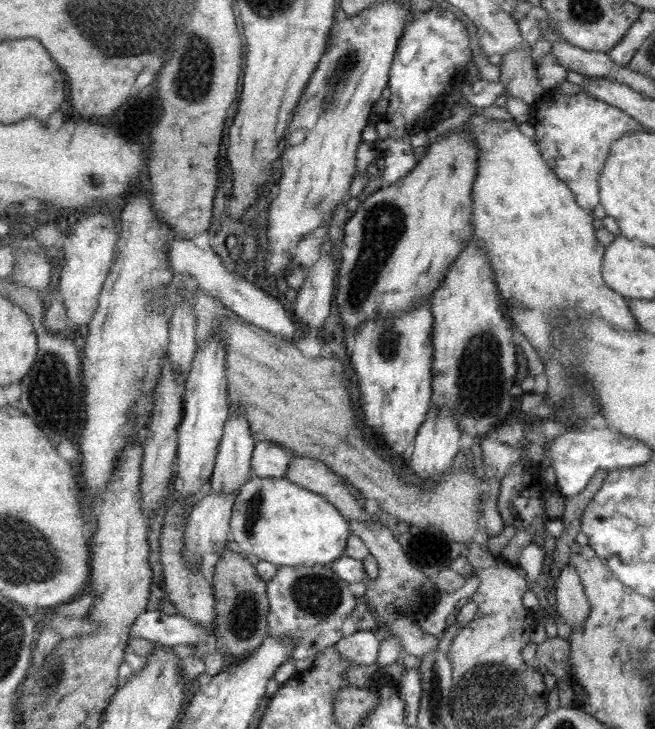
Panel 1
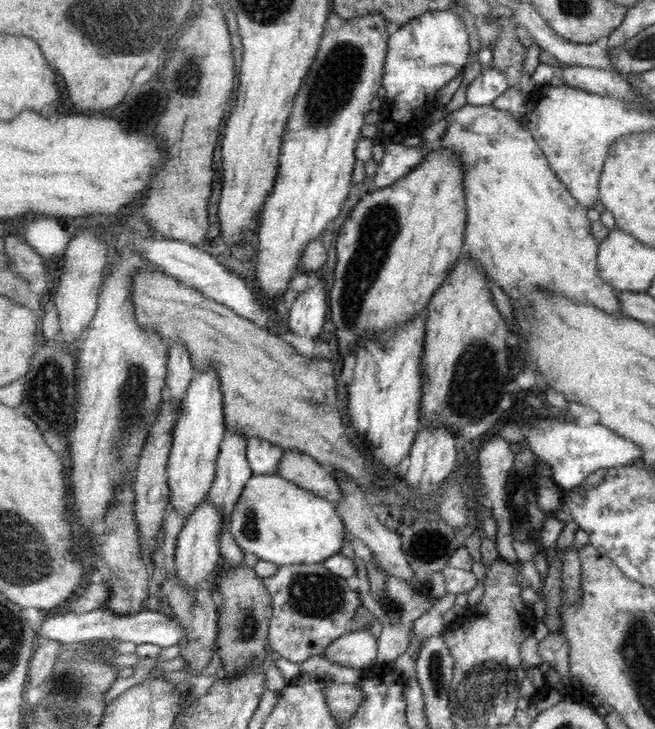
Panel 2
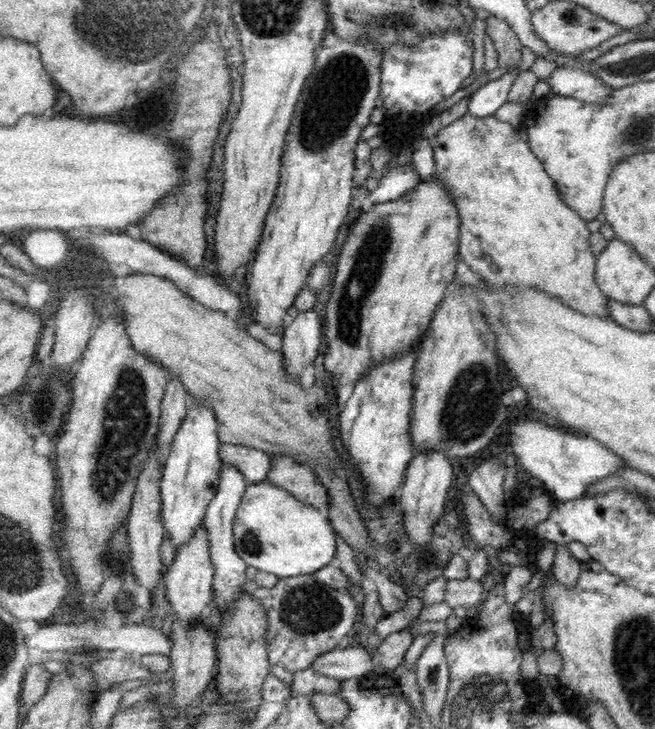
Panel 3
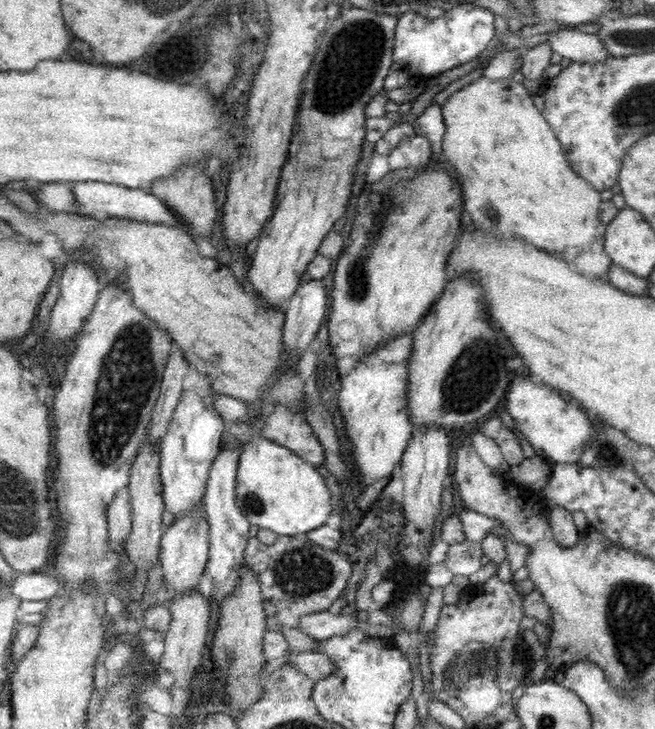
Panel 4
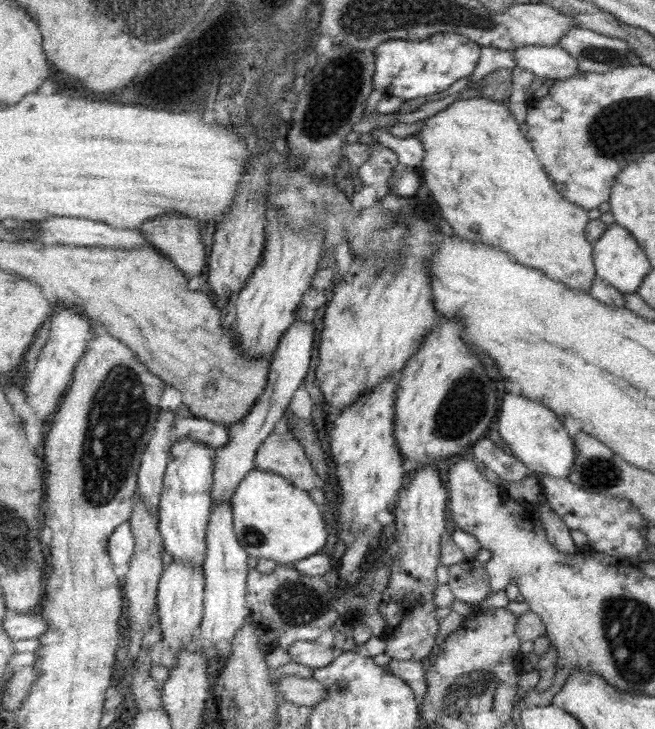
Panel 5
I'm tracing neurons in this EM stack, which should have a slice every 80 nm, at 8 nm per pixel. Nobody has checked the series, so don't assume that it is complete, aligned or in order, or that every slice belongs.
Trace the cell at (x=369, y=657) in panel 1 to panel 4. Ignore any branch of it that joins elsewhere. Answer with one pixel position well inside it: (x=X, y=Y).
(x=323, y=625)

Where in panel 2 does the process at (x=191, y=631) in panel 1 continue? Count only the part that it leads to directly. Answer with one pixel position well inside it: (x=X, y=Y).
(x=148, y=627)

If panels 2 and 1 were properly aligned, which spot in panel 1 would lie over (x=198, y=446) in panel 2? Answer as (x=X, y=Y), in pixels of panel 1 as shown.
(x=198, y=445)

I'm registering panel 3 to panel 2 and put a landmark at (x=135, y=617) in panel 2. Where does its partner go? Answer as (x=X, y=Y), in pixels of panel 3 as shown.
(x=134, y=628)

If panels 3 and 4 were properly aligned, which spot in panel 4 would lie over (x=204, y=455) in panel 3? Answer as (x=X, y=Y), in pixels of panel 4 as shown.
(x=209, y=411)

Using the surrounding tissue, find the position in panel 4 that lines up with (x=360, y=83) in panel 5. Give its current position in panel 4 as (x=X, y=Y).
(x=375, y=56)

